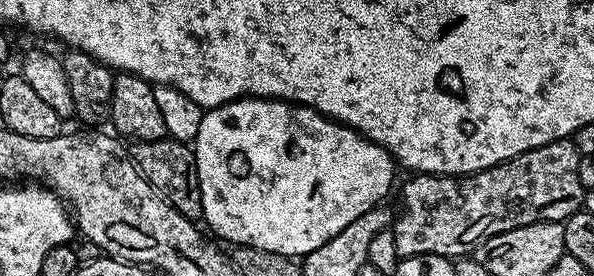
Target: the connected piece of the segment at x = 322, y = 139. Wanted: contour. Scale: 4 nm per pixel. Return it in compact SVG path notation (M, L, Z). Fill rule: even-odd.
M244 98L231 100L216 108L208 108L201 118L201 130L197 130L197 138L193 141L193 147L197 178L201 186L203 220L216 232L214 235L220 241L228 240L231 246L243 245L292 258L308 256L310 252L317 250L317 246L325 246L325 242L329 242L329 238L341 234L341 230L345 230L345 226L349 226L349 222L361 218L361 214L365 214L370 208L380 207L386 201L383 199L386 198L387 191L390 190L391 183L395 180L395 171L397 171L395 161L380 144L373 143L354 128L348 128L346 124L338 124L336 120L322 116L317 110L306 108L304 104L292 104L290 100Z

